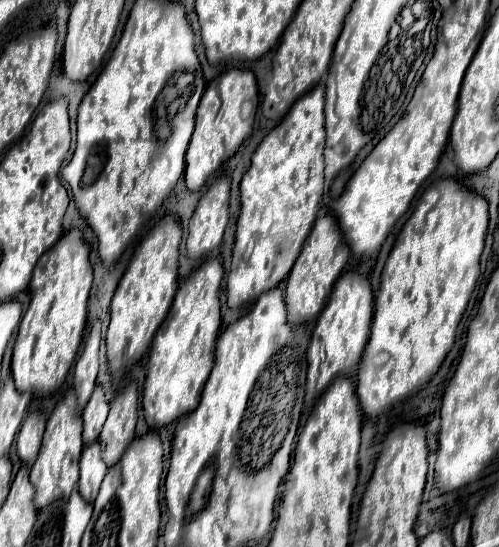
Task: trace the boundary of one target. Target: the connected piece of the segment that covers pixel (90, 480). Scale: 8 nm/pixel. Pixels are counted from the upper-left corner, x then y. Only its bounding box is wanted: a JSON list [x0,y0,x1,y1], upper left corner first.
[78,441,108,503]

